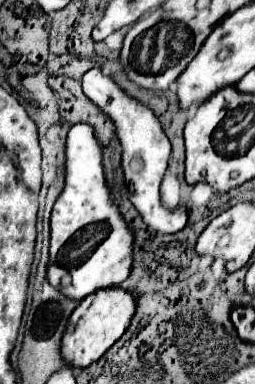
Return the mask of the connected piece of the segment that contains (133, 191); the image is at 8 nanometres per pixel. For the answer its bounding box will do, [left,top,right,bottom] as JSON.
[81,68,187,234]

